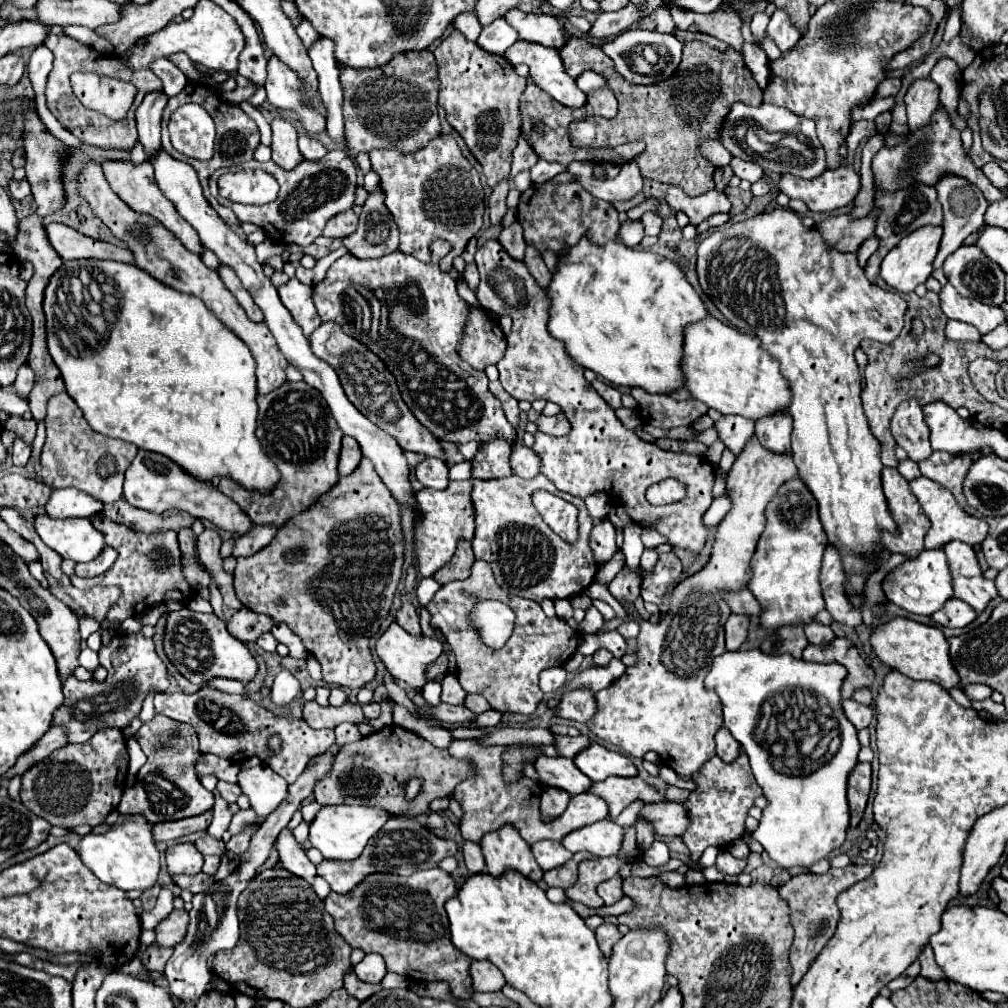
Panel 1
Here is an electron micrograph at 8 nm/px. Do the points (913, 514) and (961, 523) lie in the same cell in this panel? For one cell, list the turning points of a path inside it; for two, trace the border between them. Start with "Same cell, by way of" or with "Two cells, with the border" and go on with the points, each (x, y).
Two cells, with the border (909, 487), (917, 498), (919, 505), (921, 505), (921, 509), (925, 512), (927, 519), (931, 522), (931, 528), (927, 531), (924, 538), (924, 544)

